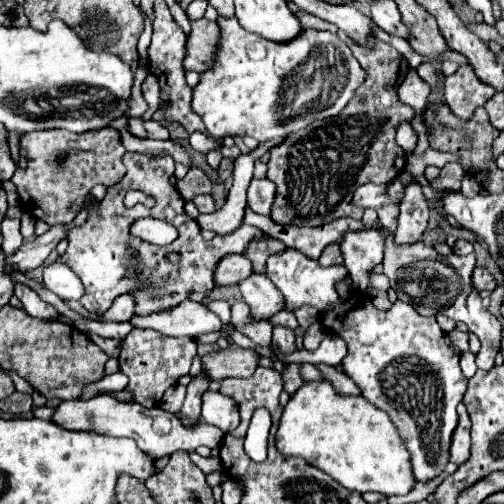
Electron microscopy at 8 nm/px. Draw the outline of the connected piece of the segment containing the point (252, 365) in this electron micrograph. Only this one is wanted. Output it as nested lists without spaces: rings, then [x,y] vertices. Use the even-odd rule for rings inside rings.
[[[228,348],[202,356],[202,368],[210,380],[220,380],[228,376],[248,378],[258,368],[260,354],[248,348]]]

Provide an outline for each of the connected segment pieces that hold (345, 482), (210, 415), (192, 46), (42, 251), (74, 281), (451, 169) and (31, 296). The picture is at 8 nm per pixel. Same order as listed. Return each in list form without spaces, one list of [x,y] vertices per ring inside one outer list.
[[[304,382],[296,394],[290,396],[288,404],[284,406],[282,418],[278,422],[276,432],[276,450],[284,456],[304,458],[308,464],[318,466],[342,486],[358,492],[382,492],[386,496],[392,494],[408,494],[414,486],[414,474],[410,466],[410,454],[398,436],[398,430],[390,422],[388,414],[362,396],[340,396],[330,382]]]
[[[206,390],[202,396],[202,422],[218,426],[222,432],[234,430],[240,422],[236,402],[220,392]]]
[[[206,18],[192,20],[192,30],[188,34],[188,52],[184,56],[184,70],[204,72],[212,64],[212,54],[218,42],[218,24]]]
[[[54,224],[48,228],[48,232],[44,232],[42,236],[36,236],[32,242],[24,242],[18,252],[10,258],[6,258],[6,270],[32,270],[32,268],[38,268],[46,258],[48,254],[56,248],[56,244],[60,240],[66,238],[66,224]]]
[[[60,262],[44,268],[44,286],[58,294],[64,302],[78,302],[84,296],[84,286],[80,278]]]
[[[448,162],[448,164],[442,168],[438,180],[432,182],[432,188],[438,190],[438,192],[444,192],[444,190],[460,190],[460,180],[462,180],[462,176],[464,176],[464,170],[460,168],[460,164]]]
[[[16,284],[14,294],[18,296],[18,300],[22,302],[24,310],[26,310],[30,316],[40,318],[40,320],[56,320],[56,318],[58,318],[58,312],[56,312],[50,304],[46,304],[30,286],[26,286],[26,284]]]

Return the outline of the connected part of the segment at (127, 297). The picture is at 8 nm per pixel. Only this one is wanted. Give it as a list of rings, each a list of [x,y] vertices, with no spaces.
[[[132,292],[120,294],[114,300],[114,304],[104,312],[102,320],[106,320],[106,322],[128,322],[134,316],[134,308],[136,308],[134,294]]]

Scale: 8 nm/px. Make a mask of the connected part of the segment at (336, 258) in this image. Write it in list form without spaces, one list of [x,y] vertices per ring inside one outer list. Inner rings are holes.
[[[328,244],[328,248],[324,248],[324,252],[320,254],[318,262],[322,266],[332,266],[332,264],[342,264],[342,252],[338,248],[338,244]]]

